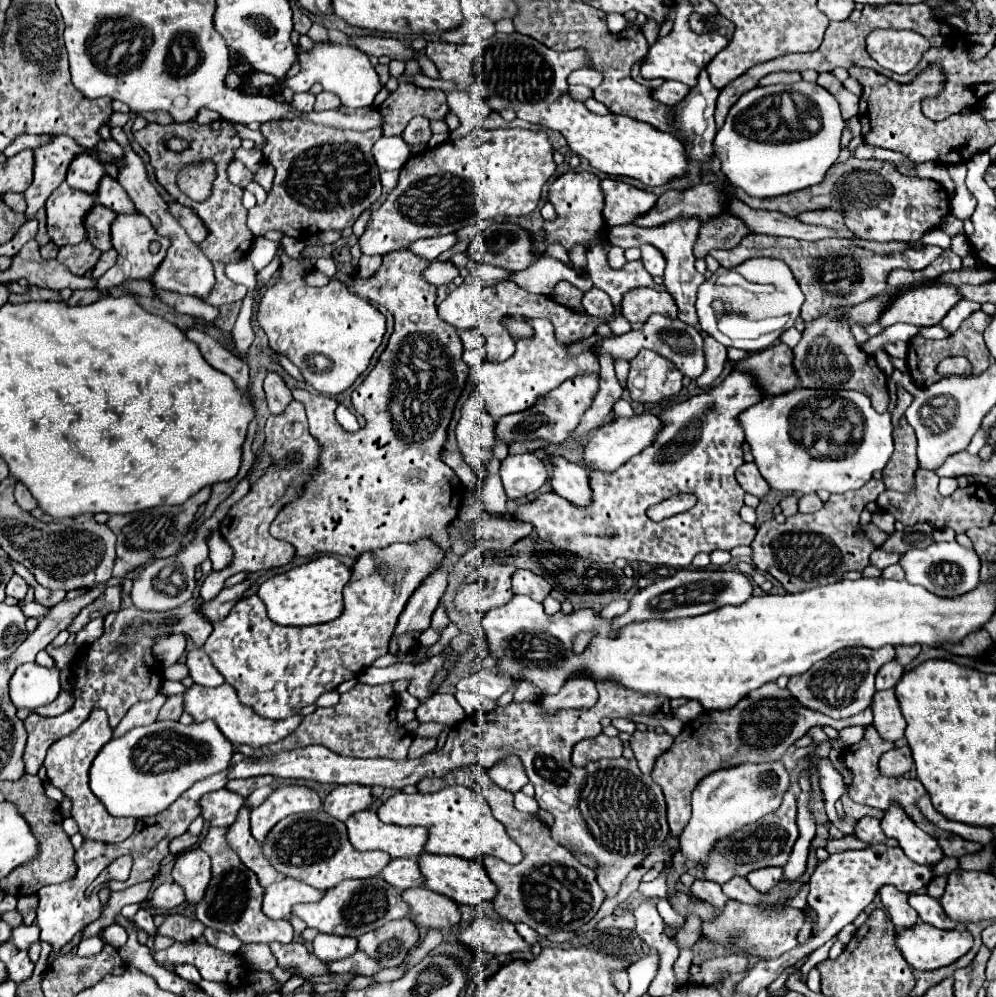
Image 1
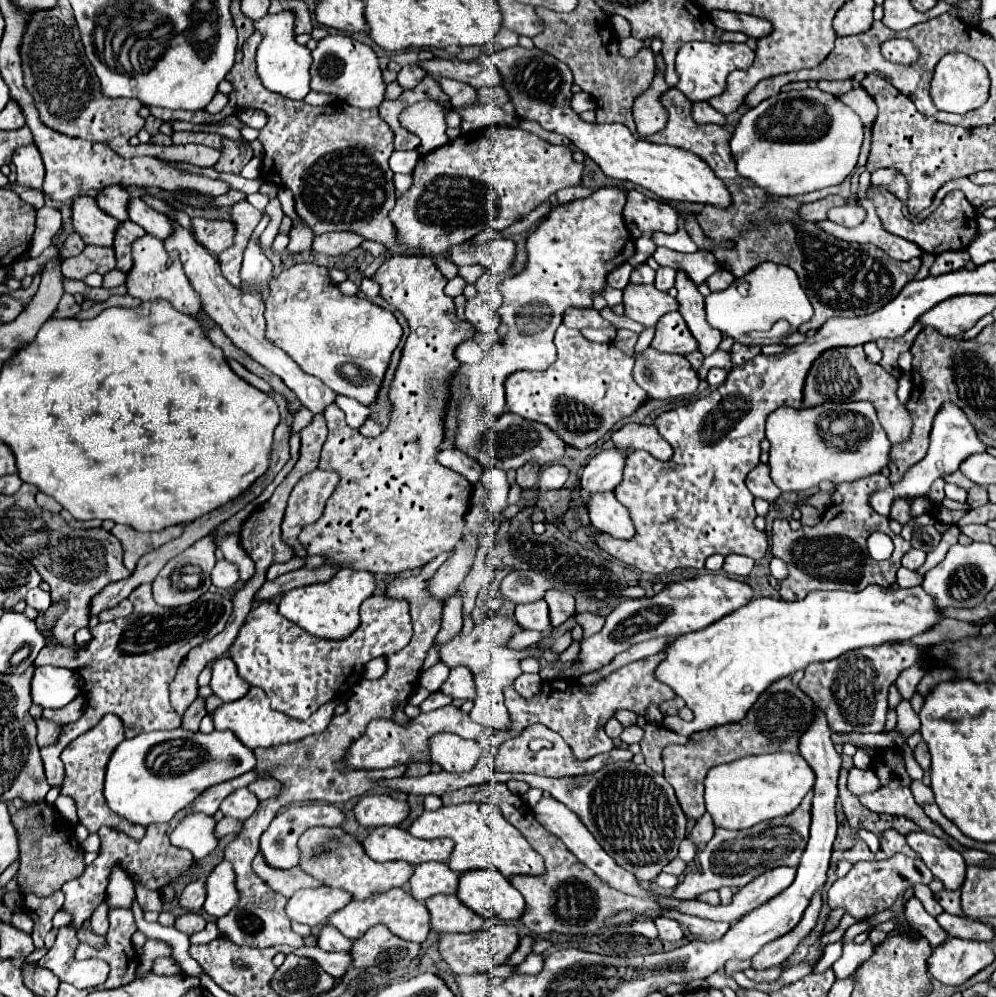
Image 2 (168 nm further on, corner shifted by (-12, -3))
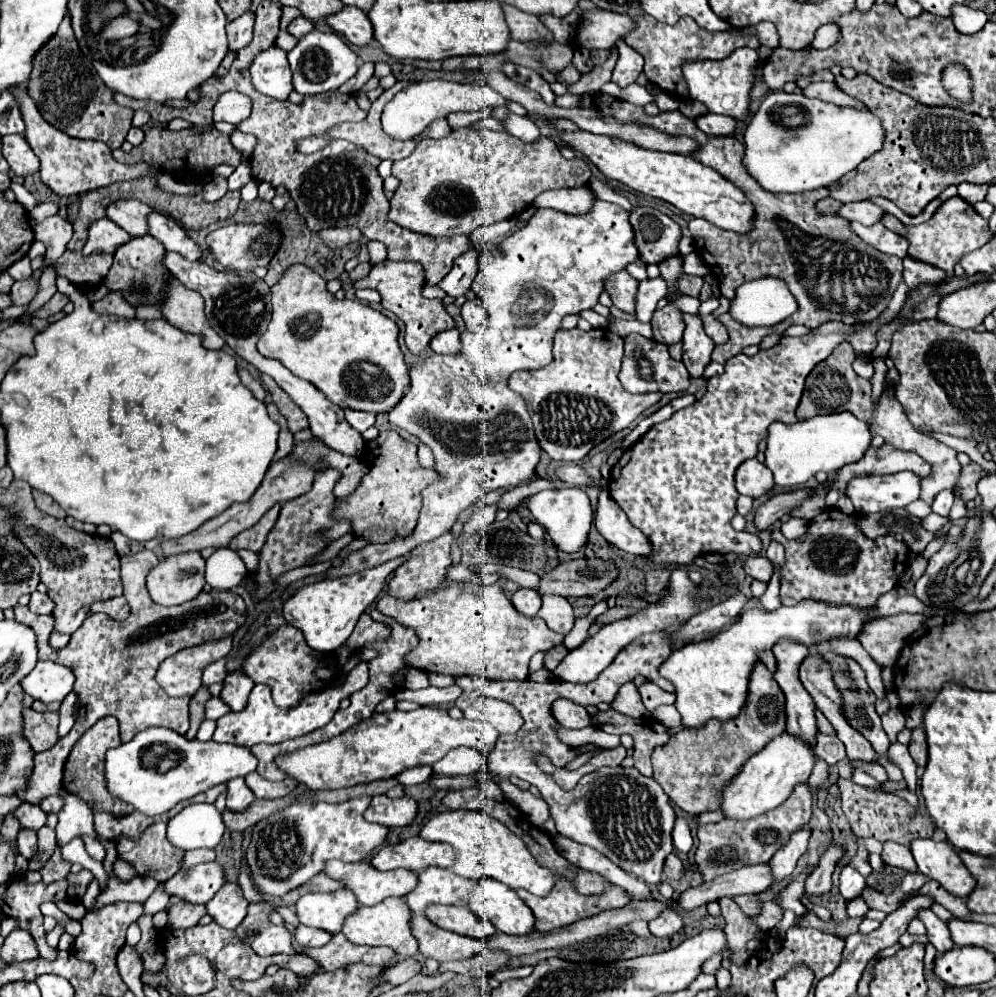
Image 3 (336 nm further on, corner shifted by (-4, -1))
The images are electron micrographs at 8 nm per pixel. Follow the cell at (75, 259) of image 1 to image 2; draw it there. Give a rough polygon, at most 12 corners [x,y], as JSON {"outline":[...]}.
{"outline":[[86,246],[62,262],[62,274],[84,280],[116,268],[114,250]]}

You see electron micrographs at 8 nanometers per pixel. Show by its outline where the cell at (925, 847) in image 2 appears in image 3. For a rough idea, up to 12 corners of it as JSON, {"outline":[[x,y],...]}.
{"outline":[[912,842],[918,872],[968,898],[976,880],[948,842]]}

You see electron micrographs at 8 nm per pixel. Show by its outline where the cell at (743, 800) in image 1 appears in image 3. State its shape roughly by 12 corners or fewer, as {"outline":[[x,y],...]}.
{"outline":[[788,732],[746,760],[720,810],[750,820],[808,782],[816,760],[846,758],[836,736],[812,748]]}

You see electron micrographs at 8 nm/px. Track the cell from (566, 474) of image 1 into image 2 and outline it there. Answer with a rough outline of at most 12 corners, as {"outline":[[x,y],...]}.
{"outline":[[612,492],[588,498],[596,530],[632,538],[628,510]]}

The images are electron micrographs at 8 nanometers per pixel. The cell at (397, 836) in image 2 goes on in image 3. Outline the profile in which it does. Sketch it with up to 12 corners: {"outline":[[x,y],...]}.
{"outline":[[420,836],[384,846],[376,870],[450,868],[452,846]]}

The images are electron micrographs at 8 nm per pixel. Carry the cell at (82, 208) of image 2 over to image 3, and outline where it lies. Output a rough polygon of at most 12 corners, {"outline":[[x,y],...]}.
{"outline":[[108,218],[88,230],[84,254],[114,254],[130,234]]}

